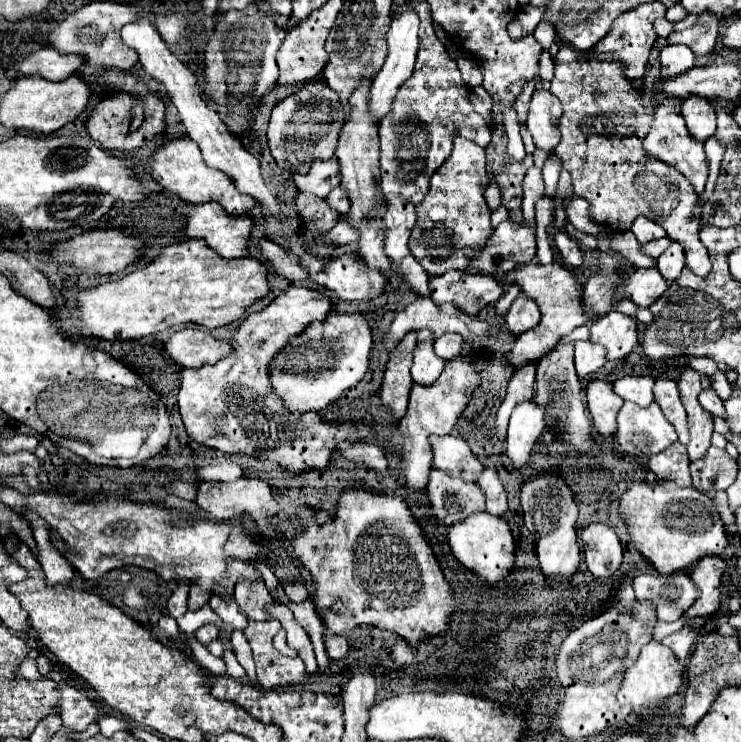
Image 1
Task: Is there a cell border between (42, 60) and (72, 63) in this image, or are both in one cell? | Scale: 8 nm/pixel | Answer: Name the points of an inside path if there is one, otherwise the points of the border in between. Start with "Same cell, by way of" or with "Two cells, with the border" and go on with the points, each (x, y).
Same cell, by way of (56, 67)

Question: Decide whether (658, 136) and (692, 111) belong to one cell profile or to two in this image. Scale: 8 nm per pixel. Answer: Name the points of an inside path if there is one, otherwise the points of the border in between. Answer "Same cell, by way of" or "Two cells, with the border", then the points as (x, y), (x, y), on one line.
Two cells, with the border (680, 111), (693, 137), (704, 142)

